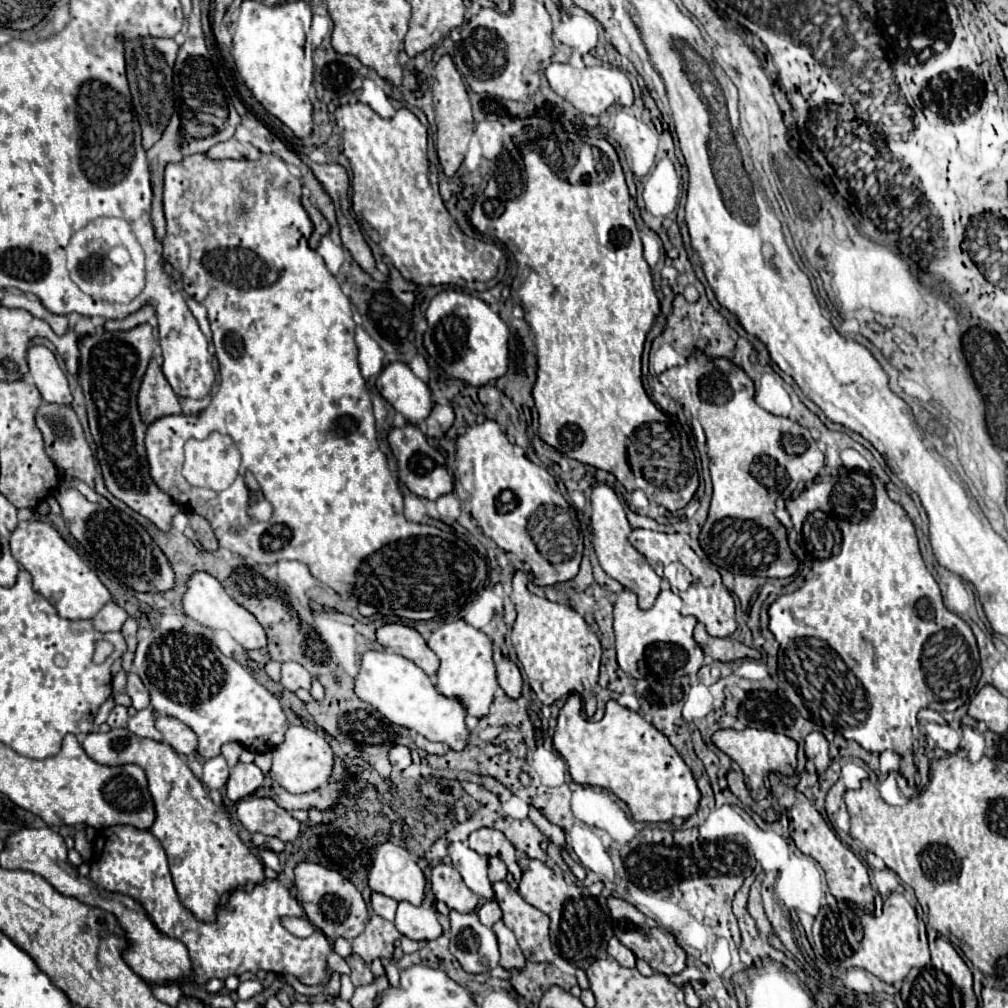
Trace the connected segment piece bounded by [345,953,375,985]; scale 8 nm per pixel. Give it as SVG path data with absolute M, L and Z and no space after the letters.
M353 953L345 961L351 967L351 981L353 981L353 985L369 985L369 983L375 981L375 977L371 973L371 967L367 963L363 963L363 959L359 959L359 955Z

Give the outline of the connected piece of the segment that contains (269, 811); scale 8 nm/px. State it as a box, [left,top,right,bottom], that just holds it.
[237,797,299,841]

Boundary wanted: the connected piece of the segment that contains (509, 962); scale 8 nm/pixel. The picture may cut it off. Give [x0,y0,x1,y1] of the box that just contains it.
[493,921,525,971]

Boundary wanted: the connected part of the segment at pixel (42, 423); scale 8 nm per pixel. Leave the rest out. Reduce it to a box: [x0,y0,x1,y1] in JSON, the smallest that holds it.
[35,403,95,487]

